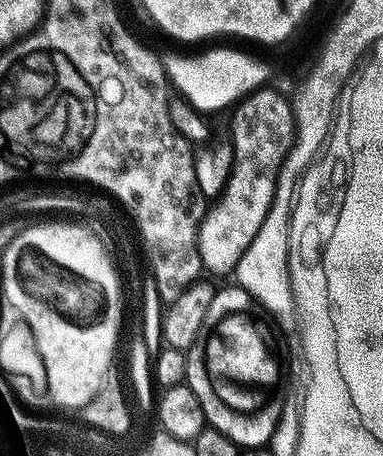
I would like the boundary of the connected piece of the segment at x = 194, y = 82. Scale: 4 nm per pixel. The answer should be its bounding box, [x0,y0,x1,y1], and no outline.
[163,47,265,115]

